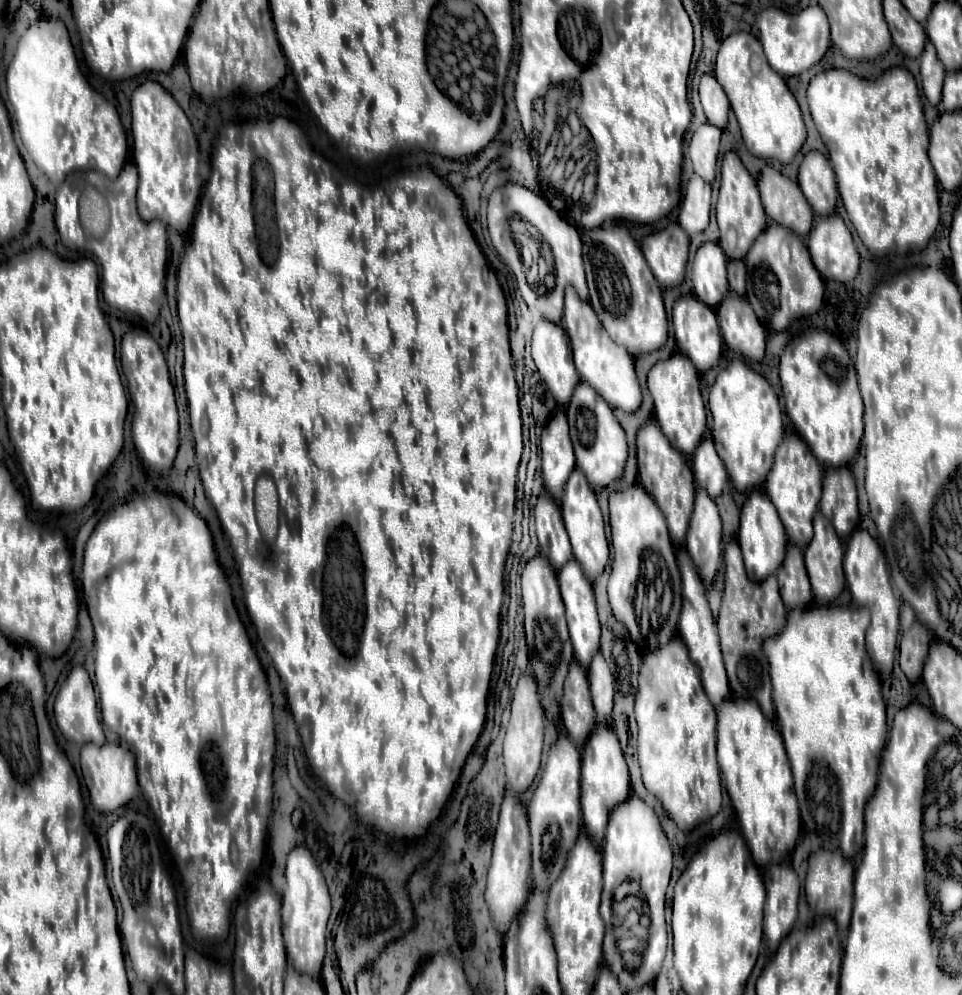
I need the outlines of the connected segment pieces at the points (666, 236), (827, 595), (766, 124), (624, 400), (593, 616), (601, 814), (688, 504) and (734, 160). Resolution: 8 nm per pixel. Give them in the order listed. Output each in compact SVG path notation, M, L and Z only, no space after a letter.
M671 224L641 242L643 256L663 290L675 288L685 280L689 238L679 224Z
M817 512L813 526L815 536L807 546L803 558L807 564L807 574L815 600L829 604L837 600L845 586L843 544L835 534L831 522L821 512Z
M747 32L731 34L721 44L713 72L723 90L727 92L747 150L767 162L791 164L801 146L805 144L807 130L799 104L789 92L785 80L777 72L771 72L767 60L763 60L763 48L759 40Z
M567 288L565 314L563 314L561 324L571 340L571 352L573 352L575 368L579 368L579 378L591 384L591 388L595 388L595 392L599 392L599 396L603 396L603 400L611 404L611 408L619 408L623 412L639 410L641 388L639 388L637 374L635 374L635 360L627 354L623 346L615 344L609 338L609 334L597 320L597 314L593 312L591 304L581 302L573 288Z
M569 560L559 570L557 580L559 580L559 586L561 586L567 626L569 626L569 634L571 634L571 642L573 642L573 650L575 650L575 660L581 664L581 668L587 670L589 664L591 664L591 656L595 656L595 652L599 650L599 636L601 636L599 618L597 618L597 610L595 610L593 588L591 588L591 582L583 576L583 572L581 572L581 568L575 560Z
M597 724L595 732L589 736L583 746L583 766L581 766L581 810L583 810L583 826L595 846L603 844L607 820L613 808L623 804L629 798L629 772L623 760L623 752L615 732L603 724Z
M649 420L637 434L637 460L639 460L639 484L647 490L647 494L653 496L655 504L659 504L659 510L663 512L671 540L677 548L685 544L687 524L691 518L691 508L695 500L695 480L691 474L691 468L683 454L679 454L675 448L671 448L669 440L663 436L659 424L655 420Z
M727 152L725 158L723 158L721 188L719 188L719 200L717 200L715 212L717 212L719 232L721 232L719 246L723 248L725 256L729 260L745 260L745 256L747 256L751 244L755 242L755 238L761 232L765 232L767 216L765 216L765 210L763 210L761 200L759 200L757 184L751 178L751 174L745 170L745 166L741 164L741 160L735 152Z

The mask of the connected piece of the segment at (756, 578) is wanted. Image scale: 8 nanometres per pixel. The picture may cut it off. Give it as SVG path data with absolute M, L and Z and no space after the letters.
M753 490L749 494L747 502L743 504L737 544L741 546L741 552L743 552L747 576L757 584L767 580L769 576L775 576L775 568L779 568L779 564L783 564L783 552L787 548L787 536L783 532L783 524L775 512L775 506L771 504L771 500L767 500L767 494L761 490Z

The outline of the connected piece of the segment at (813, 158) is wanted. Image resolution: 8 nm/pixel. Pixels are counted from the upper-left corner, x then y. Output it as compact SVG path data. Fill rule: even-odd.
M809 152L799 168L799 188L817 216L831 216L837 206L837 184L829 160L819 152Z

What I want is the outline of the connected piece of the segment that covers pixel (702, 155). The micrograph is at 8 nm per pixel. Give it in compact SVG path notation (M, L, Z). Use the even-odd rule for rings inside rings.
M705 122L703 126L699 126L699 130L693 134L689 142L689 156L695 174L707 180L709 184L715 180L715 172L717 172L719 140L721 140L721 130Z

